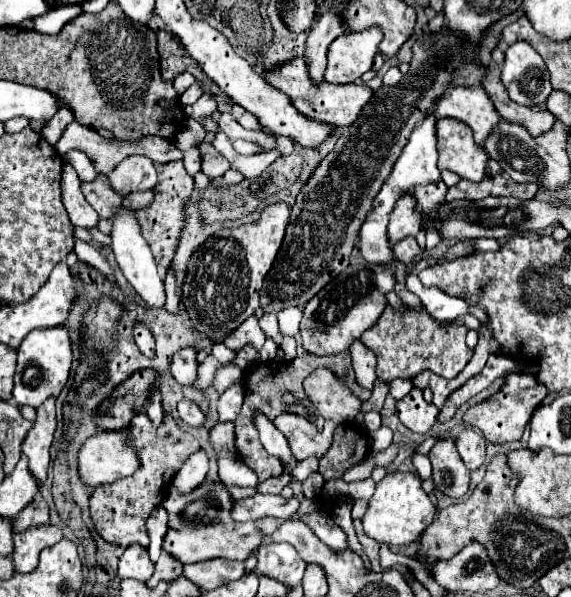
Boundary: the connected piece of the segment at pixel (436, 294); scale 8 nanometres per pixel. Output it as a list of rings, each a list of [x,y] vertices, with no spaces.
[[[407,277],[405,287],[411,293],[415,293],[421,299],[421,303],[427,307],[427,311],[439,321],[451,321],[459,315],[473,315],[483,325],[489,323],[489,317],[483,309],[473,307],[473,305],[469,305],[467,301],[463,301],[459,297],[451,297],[451,295],[443,293],[441,289],[437,289],[437,287],[423,287],[419,277]]]

